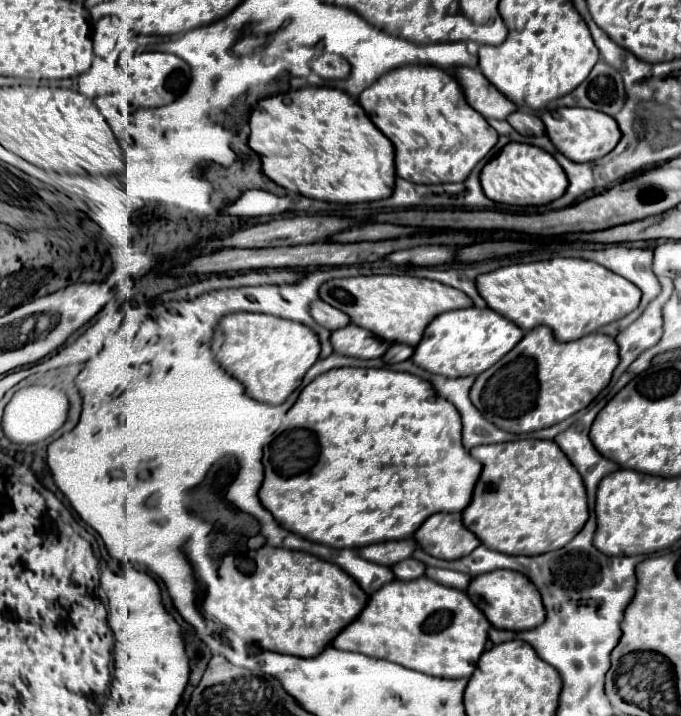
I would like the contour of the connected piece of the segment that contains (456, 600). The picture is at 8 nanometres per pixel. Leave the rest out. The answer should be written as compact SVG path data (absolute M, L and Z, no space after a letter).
M427 577L413 581L393 579L371 595L363 615L335 639L333 647L399 663L433 677L471 677L485 649L491 623L469 595L439 585Z

